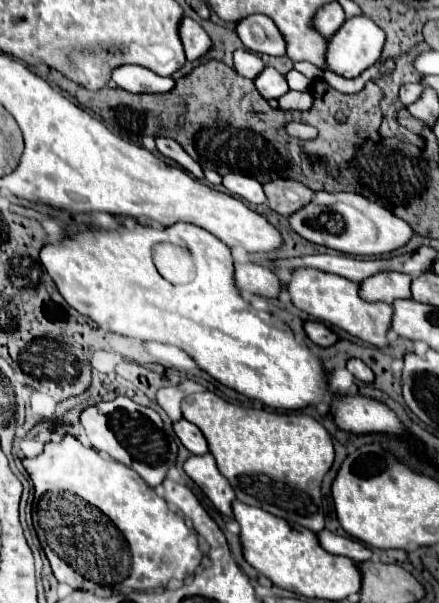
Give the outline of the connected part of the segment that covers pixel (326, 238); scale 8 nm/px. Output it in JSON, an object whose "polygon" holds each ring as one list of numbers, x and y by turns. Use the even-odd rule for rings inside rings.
{"polygon":[[315,192,313,200,289,218,289,224,299,236,303,236,309,242,355,256,387,254,391,250,405,246,413,236,413,228,405,224,403,218,393,216,391,210,377,206,377,202,369,202,361,194,349,192]]}

